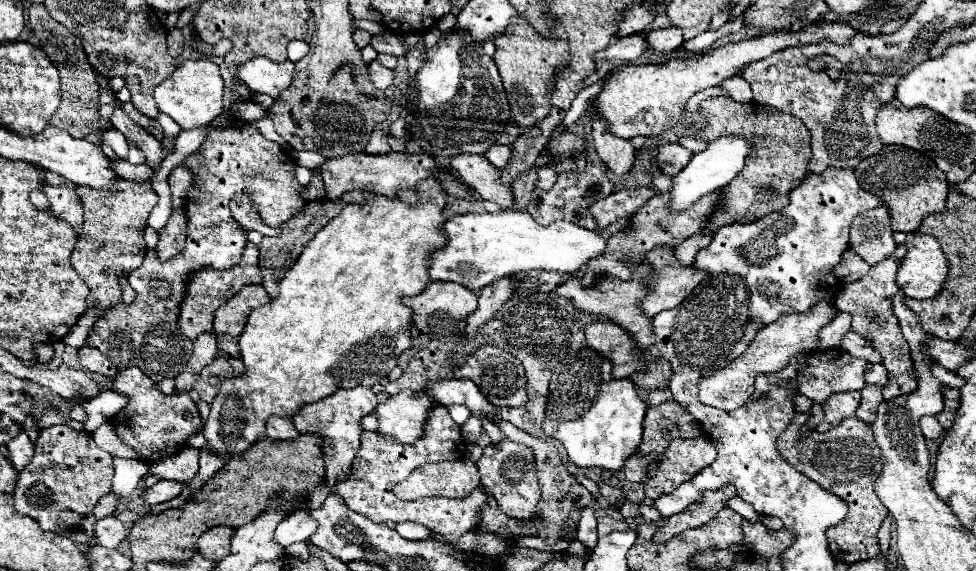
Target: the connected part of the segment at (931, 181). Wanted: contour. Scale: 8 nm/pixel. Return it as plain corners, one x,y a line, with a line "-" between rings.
884,145
878,155
860,161
854,173
866,191
872,191
888,205
894,231
912,233
918,229
924,215
944,211
950,185
946,181
946,175
924,153
900,145

